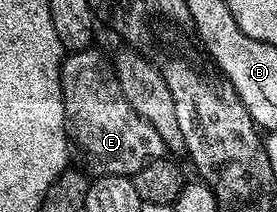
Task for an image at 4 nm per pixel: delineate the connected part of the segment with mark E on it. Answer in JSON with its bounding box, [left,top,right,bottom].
[58,48,166,176]

